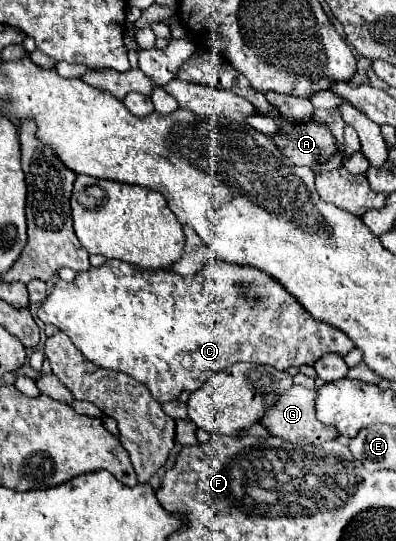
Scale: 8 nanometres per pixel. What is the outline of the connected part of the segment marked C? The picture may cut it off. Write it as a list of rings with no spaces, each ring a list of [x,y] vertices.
[[[221,258],[209,260],[203,272],[187,278],[169,270],[147,270],[121,260],[107,260],[97,268],[91,266],[79,272],[73,282],[57,280],[51,294],[39,306],[37,318],[63,330],[93,364],[125,372],[145,384],[159,404],[175,400],[183,390],[195,392],[207,378],[237,362],[257,362],[287,370],[289,366],[313,366],[323,354],[331,352],[345,356],[355,348],[345,332],[311,318],[311,314],[307,314],[279,282],[267,278],[263,270],[231,266]]]

